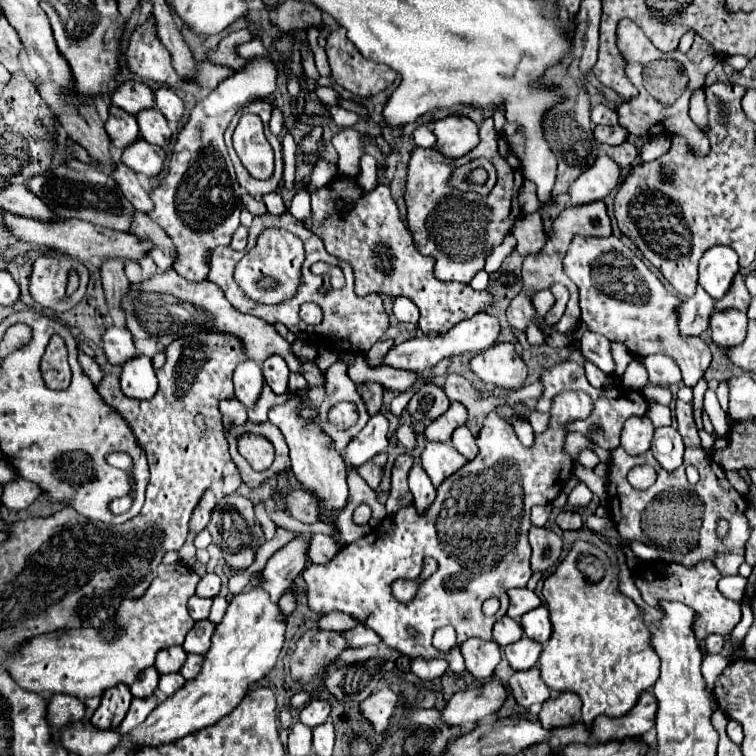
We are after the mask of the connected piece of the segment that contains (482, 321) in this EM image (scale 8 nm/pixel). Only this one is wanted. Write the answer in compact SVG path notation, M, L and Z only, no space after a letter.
M486 312L474 314L472 318L462 320L460 324L456 324L446 334L434 334L434 336L424 334L424 336L418 336L418 338L412 338L412 340L404 342L404 344L394 346L384 356L384 364L394 366L394 368L402 368L402 370L412 370L412 372L424 372L426 368L436 366L444 358L452 358L452 356L458 356L458 354L464 354L464 352L482 352L482 350L494 346L496 340L498 340L498 334L500 334L500 322L498 322L496 316L486 314Z

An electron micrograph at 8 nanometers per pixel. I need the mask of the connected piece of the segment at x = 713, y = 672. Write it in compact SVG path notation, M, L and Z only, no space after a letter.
M710 654L702 662L702 674L708 684L708 690L714 688L714 680L720 676L720 670L724 670L734 658L732 656L722 656L722 654Z

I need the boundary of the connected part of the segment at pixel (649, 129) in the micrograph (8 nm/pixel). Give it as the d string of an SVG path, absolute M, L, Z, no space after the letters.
M622 20L618 24L618 48L626 58L626 74L630 82L638 88L638 96L624 102L618 108L618 122L628 128L630 134L652 138L658 134L682 136L686 138L688 148L696 156L706 156L710 150L708 136L690 120L688 102L692 92L704 84L704 76L718 64L716 56L706 56L700 64L694 64L680 50L660 52L648 36L630 20Z

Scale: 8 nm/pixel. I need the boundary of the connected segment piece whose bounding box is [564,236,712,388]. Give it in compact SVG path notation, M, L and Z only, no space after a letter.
M576 236L564 256L564 272L566 276L580 288L580 308L582 308L582 320L590 332L598 332L612 342L622 342L634 356L650 356L650 354L668 354L672 356L680 370L682 380L688 388L694 388L696 382L702 378L704 370L710 366L712 352L708 344L700 336L682 336L678 330L678 306L680 298L666 290L666 286L660 282L660 278L636 256L634 264L634 252L624 246L624 242L616 236L608 238L582 238Z

